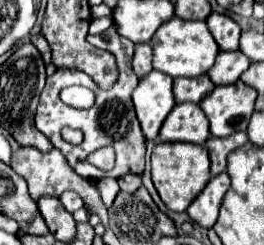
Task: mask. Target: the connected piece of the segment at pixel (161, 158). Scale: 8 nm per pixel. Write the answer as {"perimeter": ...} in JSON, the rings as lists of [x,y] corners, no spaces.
{"perimeter":[[[157,143],[151,155],[151,177],[161,201],[171,211],[185,211],[211,179],[209,153],[205,145],[195,143]]]}

